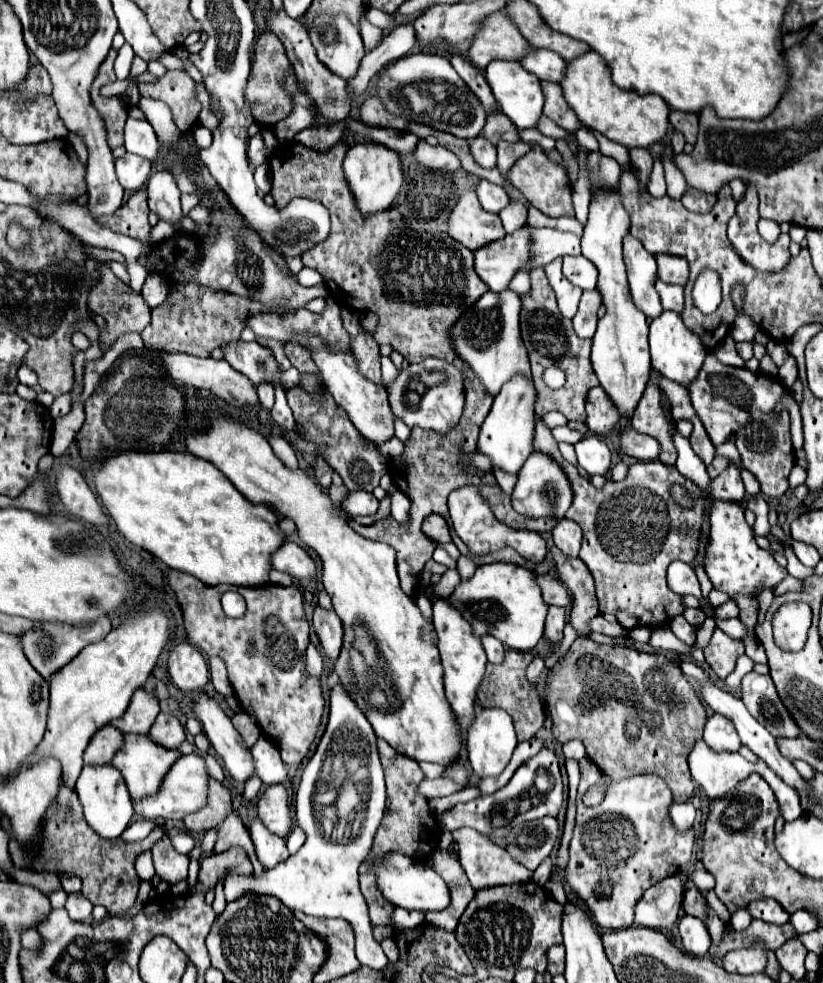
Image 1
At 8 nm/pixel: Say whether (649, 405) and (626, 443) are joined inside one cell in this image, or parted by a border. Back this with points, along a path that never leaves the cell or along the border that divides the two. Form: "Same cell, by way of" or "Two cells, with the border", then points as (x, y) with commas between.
Two cells, with the border (630, 425), (637, 433), (650, 435), (659, 441), (661, 444), (659, 460)

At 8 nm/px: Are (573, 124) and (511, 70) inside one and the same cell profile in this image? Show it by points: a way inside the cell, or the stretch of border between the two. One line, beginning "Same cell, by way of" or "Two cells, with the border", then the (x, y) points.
Two cells, with the border (541, 82), (541, 89), (543, 90), (544, 95), (544, 107), (542, 110), (542, 114)

